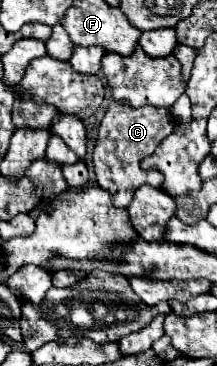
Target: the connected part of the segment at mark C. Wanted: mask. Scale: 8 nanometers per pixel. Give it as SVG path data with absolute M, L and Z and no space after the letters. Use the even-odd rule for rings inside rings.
M113 102L107 108L95 140L93 162L97 184L111 194L117 208L127 208L135 196L135 190L143 184L161 188L161 174L157 174L157 170L143 170L139 164L161 144L163 138L173 132L173 120L175 118L169 110L157 110L153 106L129 110L127 106L117 106L117 102Z

